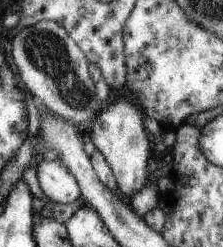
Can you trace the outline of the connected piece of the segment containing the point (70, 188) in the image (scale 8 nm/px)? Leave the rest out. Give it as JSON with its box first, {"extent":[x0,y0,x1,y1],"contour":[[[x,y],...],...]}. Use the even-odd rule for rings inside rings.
{"extent":[37,158,82,204],"contour":[[[59,158],[40,162],[37,165],[37,178],[41,191],[51,202],[71,204],[82,196],[76,177]]]}

